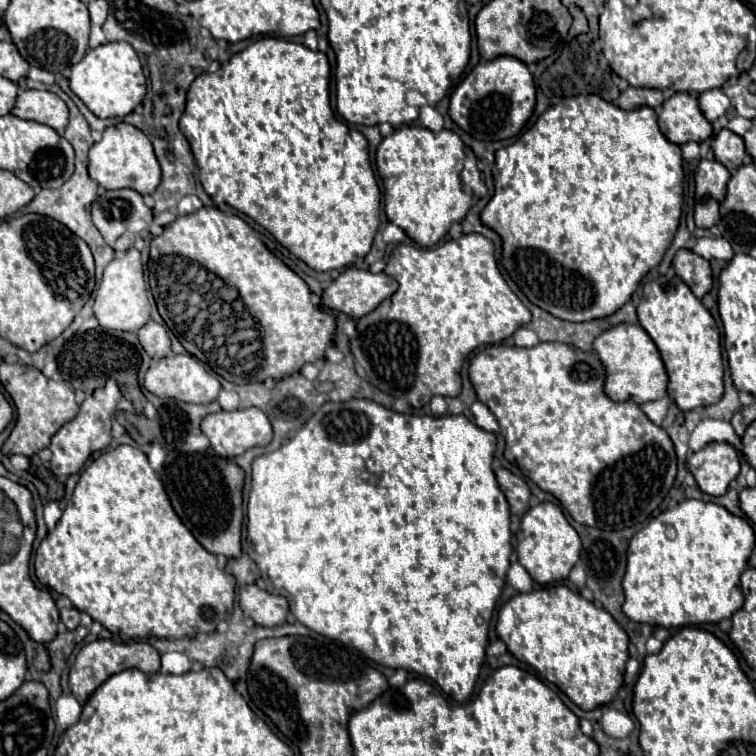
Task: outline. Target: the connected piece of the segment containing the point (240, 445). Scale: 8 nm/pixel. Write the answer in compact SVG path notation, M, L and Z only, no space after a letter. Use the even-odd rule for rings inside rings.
M258 407L206 415L200 427L220 457L238 457L252 447L268 445L272 439L272 425Z

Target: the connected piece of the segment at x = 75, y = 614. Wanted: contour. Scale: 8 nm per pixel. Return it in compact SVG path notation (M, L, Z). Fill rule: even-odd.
M74 607L70 609L60 609L60 619L66 625L66 629L76 629L80 625L80 611L76 611Z

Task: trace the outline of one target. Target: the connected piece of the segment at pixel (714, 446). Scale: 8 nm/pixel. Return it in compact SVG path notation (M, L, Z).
M708 443L688 457L686 467L694 475L700 491L714 497L724 495L730 481L740 473L738 453L728 443Z

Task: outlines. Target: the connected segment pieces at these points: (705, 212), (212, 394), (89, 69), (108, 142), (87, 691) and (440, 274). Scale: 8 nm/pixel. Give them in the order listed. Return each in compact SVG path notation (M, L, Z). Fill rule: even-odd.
M702 159L694 171L696 179L696 207L694 221L696 227L712 227L720 221L720 201L726 195L726 183L730 179L728 169L718 161Z
M185 349L183 351L172 351L168 357L154 361L144 377L144 387L156 397L170 397L170 399L178 399L184 403L212 403L212 401L216 401L216 397L222 389L217 376L209 373L196 357Z
M124 41L104 43L96 49L88 49L84 59L72 67L68 81L70 89L100 119L128 115L136 105L142 103L146 95L146 77L142 73L140 59L136 51Z
M128 123L112 125L104 131L104 137L92 145L88 175L104 189L136 189L140 195L152 195L160 185L160 165L154 155L148 137Z
M96 639L80 649L76 655L74 665L70 667L70 679L68 687L76 701L84 705L88 697L94 693L96 687L100 687L110 675L120 673L124 669L140 669L142 673L158 673L160 671L160 653L148 645L148 643L114 643L110 639Z
M478 233L462 235L432 249L398 245L390 255L384 273L378 275L348 267L324 289L322 307L342 311L350 319L358 319L356 337L350 341L354 361L364 369L366 379L376 389L392 397L404 397L414 409L422 409L436 395L458 397L462 391L460 369L468 353L472 353L480 345L502 343L518 327L530 321L530 311L510 291L498 271L492 241Z

